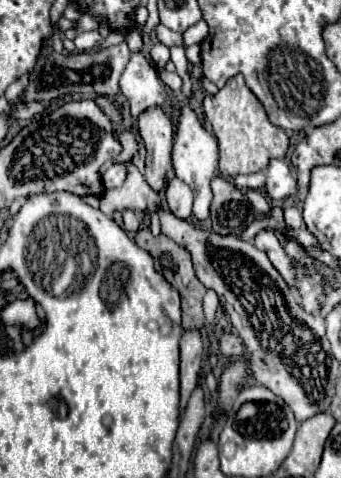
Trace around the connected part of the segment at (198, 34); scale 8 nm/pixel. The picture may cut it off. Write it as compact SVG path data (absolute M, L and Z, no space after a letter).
M200 20L197 24L189 27L183 34L183 47L186 48L191 44L202 42L207 37L209 27L204 20Z

